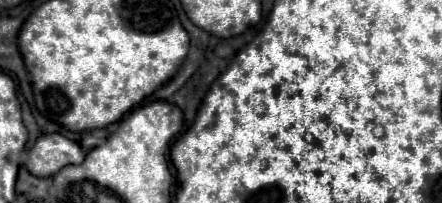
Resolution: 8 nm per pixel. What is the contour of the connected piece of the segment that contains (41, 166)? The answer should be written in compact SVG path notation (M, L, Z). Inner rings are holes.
M46 133L28 149L26 169L36 177L52 177L66 165L80 165L82 157L86 157L86 153L76 141L60 133Z

